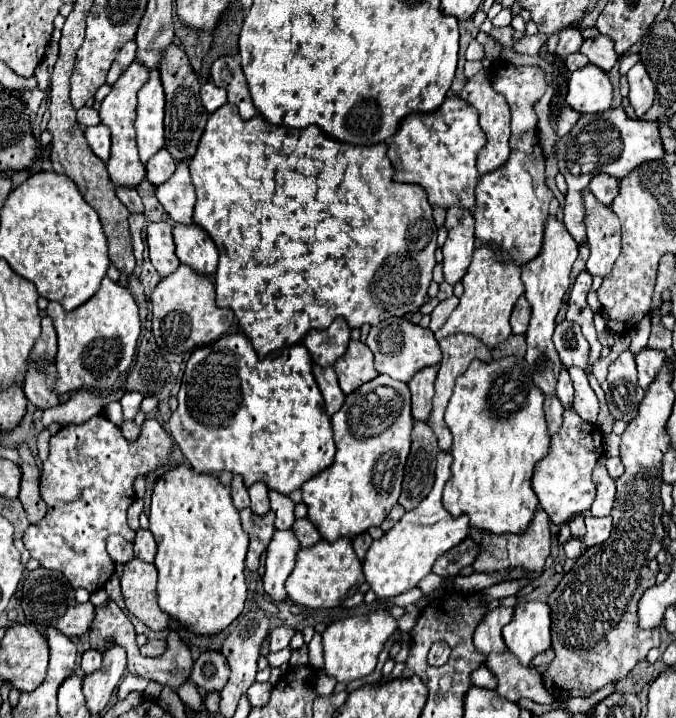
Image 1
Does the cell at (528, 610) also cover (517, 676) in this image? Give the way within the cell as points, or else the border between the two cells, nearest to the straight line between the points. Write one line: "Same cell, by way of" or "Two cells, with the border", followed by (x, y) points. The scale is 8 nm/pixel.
Two cells, with the border (514, 608), (513, 620), (503, 627), (502, 636), (507, 649), (516, 657), (516, 660), (519, 660), (524, 666), (531, 665)

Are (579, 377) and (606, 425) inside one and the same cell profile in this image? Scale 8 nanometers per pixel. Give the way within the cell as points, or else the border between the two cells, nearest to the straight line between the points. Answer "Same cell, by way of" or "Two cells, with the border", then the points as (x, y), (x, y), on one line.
Two cells, with the border (588, 372), (588, 381), (590, 387), (592, 387), (592, 389), (594, 390), (594, 393), (598, 398), (598, 403), (600, 407), (596, 424)

